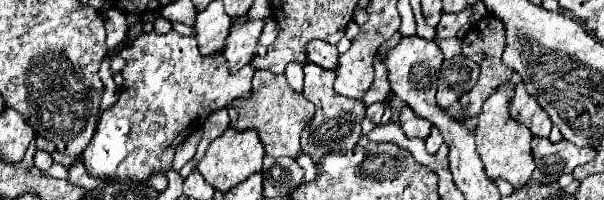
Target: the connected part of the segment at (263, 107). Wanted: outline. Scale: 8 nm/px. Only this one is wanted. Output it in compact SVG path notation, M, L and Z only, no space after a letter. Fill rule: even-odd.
M255 70L253 92L245 100L231 102L227 106L231 116L231 126L237 130L255 130L263 142L269 156L289 156L297 158L301 154L301 132L313 118L313 104L303 98L303 94L293 92L285 82L283 74L273 74L269 70Z

